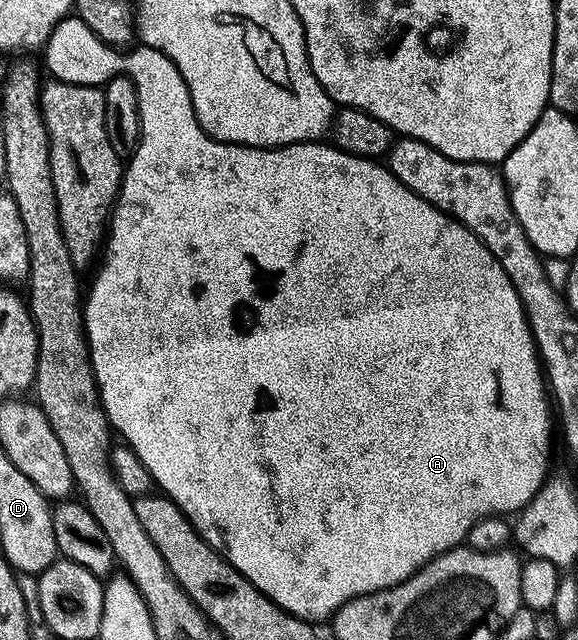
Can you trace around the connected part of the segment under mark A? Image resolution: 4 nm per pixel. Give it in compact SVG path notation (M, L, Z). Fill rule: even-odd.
M67 16L67 17L65 17L65 18L61 18L61 19L60 19L60 21L58 21L58 23L56 23L56 24L55 24L55 26L54 26L54 27L53 27L53 28L52 28L52 32L51 32L51 33L50 33L50 35L49 35L49 36L48 36L48 40L47 40L47 41L46 41L46 44L45 44L45 47L44 47L44 55L45 55L45 54L46 54L46 66L47 66L47 68L48 68L48 69L50 69L50 70L51 70L51 72L52 72L52 73L54 73L54 74L51 74L51 75L53 75L53 77L54 77L54 78L55 78L55 79L58 79L58 80L69 80L69 81L71 81L71 82L80 82L80 83L82 83L82 85L83 85L83 86L97 86L97 87L101 87L101 86L102 86L102 85L103 85L103 84L105 84L105 83L107 83L107 82L109 82L109 81L110 81L110 79L112 79L112 78L117 78L117 77L119 77L119 76L122 76L122 75L125 75L125 77L127 77L127 78L130 78L130 79L131 79L131 80L132 80L132 84L136 84L136 92L137 92L137 93L138 93L138 103L139 103L139 104L140 104L140 120L141 120L141 121L142 121L142 139L141 139L141 140L139 140L139 141L138 141L138 147L136 147L136 148L135 148L135 150L134 150L134 153L133 153L133 154L131 154L131 155L129 155L129 158L128 158L128 161L127 161L127 162L126 162L126 163L125 163L125 166L124 166L124 173L123 173L123 176L122 176L122 187L120 187L120 189L119 189L119 190L118 190L118 201L117 201L117 202L115 202L115 203L114 203L114 208L113 208L113 211L112 211L112 213L111 213L111 215L110 215L110 217L109 217L109 219L108 219L108 233L107 233L107 234L106 234L106 235L105 235L105 238L104 238L104 249L103 249L103 250L102 250L102 251L101 251L101 254L100 254L100 261L99 261L99 262L98 262L98 263L97 263L97 266L98 266L98 265L99 265L99 266L98 266L98 275L96 275L96 276L95 276L95 278L94 278L94 283L92 283L92 284L91 284L91 286L90 286L90 291L89 291L89 290L88 290L88 289L87 289L87 290L86 290L86 291L85 291L85 294L84 294L84 305L83 305L83 307L82 307L82 325L83 325L83 326L85 326L85 328L86 328L86 342L87 342L87 344L88 344L88 345L89 345L89 346L90 346L90 363L91 363L91 364L92 364L92 372L93 372L93 373L94 373L94 379L95 379L95 380L96 380L96 384L97 384L97 385L98 385L98 399L100 399L100 401L101 401L101 402L102 402L102 407L103 407L103 408L104 408L104 412L105 412L105 413L106 413L106 418L107 418L107 420L108 420L108 421L109 421L109 422L110 422L110 424L111 424L111 427L112 427L112 430L113 430L113 433L114 433L114 434L115 434L115 435L117 435L117 437L118 437L118 434L119 434L119 436L120 436L120 437L122 437L122 438L119 438L119 439L121 439L121 441L122 441L122 442L123 442L123 443L125 443L125 445L127 445L127 446L129 446L129 447L130 447L130 449L131 449L131 450L134 450L134 451L135 451L135 452L136 452L136 456L137 456L137 457L138 457L138 459L140 459L140 461L141 461L141 462L142 462L142 463L143 463L143 464L144 464L144 468L148 468L148 472L149 472L149 473L150 473L150 477L151 477L151 479L152 479L152 482L153 482L153 485L154 485L154 486L155 486L155 487L157 487L157 489L158 489L158 490L159 490L159 491L161 491L161 493L162 493L162 494L163 494L163 495L165 495L165 497L168 497L168 498L170 498L170 499L172 499L172 500L173 500L173 502L174 502L174 503L175 503L175 504L177 504L177 506L178 506L178 507L179 507L179 508L180 508L180 512L181 512L181 513L182 513L182 515L183 515L183 516L185 516L185 517L186 517L186 518L187 518L187 520L189 520L189 522L191 522L191 524L193 524L193 525L194 525L194 527L195 527L195 528L196 528L196 532L197 532L197 533L198 533L198 534L199 534L199 535L200 535L200 537L201 537L201 538L203 538L203 540L205 540L205 541L206 541L206 543L207 543L207 544L208 544L208 545L210 545L210 547L211 547L211 548L213 548L213 549L214 549L214 550L217 550L217 551L218 551L218 553L219 553L219 554L221 554L221 555L223 555L223 556L224 556L224 557L225 557L225 559L226 559L226 561L227 561L227 562L230 562L230 563L231 563L231 564L232 564L232 568L236 568L236 569L237 569L237 570L239 570L239 571L240 571L240 572L241 572L241 573L242 573L242 575L243 575L243 576L244 576L244 577L245 577L245 578L247 578L247 580L249 580L249 581L250 581L250 583L251 583L251 584L252 584L252 585L254 585L254 586L255 586L255 588L257 588L257 590L259 590L259 591L260 591L260 592L264 592L264 596L268 596L268 600L272 600L272 601L273 601L273 602L275 602L275 603L276 603L276 605L277 605L277 606L279 606L279 607L280 607L280 608L284 608L284 609L285 609L285 610L286 610L286 611L288 611L288 613L289 613L289 614L291 614L291 615L292 615L292 616L296 616L296 617L297 617L297 618L303 618L303 620L304 620L304 621L306 621L306 622L309 622L309 623L311 623L311 624L319 624L319 623L318 623L318 622L322 622L322 621L324 621L324 620L325 620L325 618L326 618L326 621L327 621L327 620L330 620L330 619L333 619L333 616L334 616L334 614L335 614L335 612L337 612L337 611L338 611L338 609L339 609L339 608L340 608L340 607L341 607L341 606L343 606L343 604L345 604L345 603L346 603L346 602L347 602L347 601L348 601L348 600L352 600L352 599L353 599L353 598L356 598L356 597L358 597L358 595L359 595L359 594L371 594L371 593L372 593L372 592L376 592L376 591L377 591L377 590L387 590L387 589L388 589L388 588L392 588L392 587L393 587L393 586L395 586L395 585L396 585L396 584L400 584L400 583L401 583L401 582L403 582L403 581L404 581L404 580L408 580L408 579L409 579L409 578L411 578L411 577L412 577L412 576L413 576L413 575L414 575L414 574L415 574L415 572L417 572L417 570L419 570L419 569L420 569L420 568L424 568L424 567L425 567L425 566L426 566L426 565L427 565L427 564L428 564L428 563L429 563L429 562L431 562L431 561L432 561L432 559L433 559L433 558L435 558L435 557L436 557L436 556L440 556L440 555L441 555L441 554L443 554L443 553L444 553L444 552L448 552L448 551L449 551L449 550L452 550L452 549L454 549L454 547L455 547L455 546L460 546L460 545L463 545L463 543L465 543L465 541L466 541L466 537L467 537L467 536L468 536L468 532L469 532L469 531L470 531L470 529L471 529L471 528L472 528L472 524L476 524L476 523L477 523L477 522L479 522L479 521L480 521L480 520L484 520L484 519L485 519L485 518L493 518L493 517L495 517L495 516L506 516L506 515L509 515L509 513L508 513L508 512L509 512L509 510L514 510L514 511L513 511L513 512L518 512L518 511L521 511L521 509L522 509L522 507L523 507L523 506L527 506L527 504L528 504L528 503L530 503L530 502L531 502L531 501L532 501L532 499L534 499L534 497L535 497L535 496L536 496L536 492L537 492L537 491L538 491L538 489L540 489L540 487L542 487L542 484L543 484L543 482L545 482L545 481L546 481L546 479L547 479L547 477L548 477L548 475L549 475L549 474L550 474L550 473L551 473L551 470L550 470L550 414L551 414L551 418L552 418L552 402L551 402L551 399L550 399L550 398L549 398L549 397L548 397L548 382L547 382L547 379L546 379L546 378L545 378L545 377L544 377L544 367L543 367L543 365L542 365L542 363L541 363L541 361L540 361L540 359L539 359L539 356L538 356L538 347L537 347L537 346L535 346L535 344L534 344L534 337L533 337L533 336L532 336L532 332L531 332L531 331L530 331L530 324L529 324L529 322L527 322L527 321L526 321L526 310L525 310L525 308L523 308L523 307L522 307L522 301L521 301L521 300L520 300L520 296L519 296L519 295L518 295L518 293L517 293L517 292L516 292L516 288L515 288L515 287L514 287L514 285L513 285L513 284L512 284L512 280L511 280L511 279L510 279L510 277L509 277L509 276L508 276L508 272L504 272L504 268L503 268L503 267L502 267L502 266L501 266L501 265L500 265L500 263L499 263L499 262L498 262L498 261L497 261L497 260L496 260L496 256L495 256L495 255L494 255L494 253L492 253L492 252L491 252L491 250L490 250L490 249L488 249L488 248L487 248L487 247L486 247L486 245L484 245L484 243L483 243L483 242L482 242L482 241L480 241L480 239L478 239L478 237L476 237L476 236L475 236L475 235L474 235L474 234L473 234L473 233L472 233L472 232L471 232L471 231L470 231L470 229L468 229L468 227L466 227L466 226L461 226L461 225L460 225L460 224L459 224L459 222L456 222L456 221L454 221L454 219L453 219L453 217L451 217L451 215L449 215L449 214L445 214L445 213L444 213L444 212L443 212L443 210L437 210L437 208L436 208L436 207L435 207L435 206L434 206L434 205L432 205L432 204L431 204L431 202L429 202L429 201L428 201L428 200L424 200L424 199L423 199L423 198L421 198L421 197L420 197L420 195L419 195L419 194L417 194L417 193L416 193L416 192L412 192L412 191L411 191L411 190L410 190L410 189L409 189L409 188L407 188L407 186L405 186L405 184L403 184L403 182L401 182L401 181L400 181L400 180L396 180L396 176L395 176L395 175L394 175L394 173L393 173L393 172L392 172L392 171L390 171L390 170L389 170L389 168L387 168L387 167L386 167L386 166L385 166L385 165L383 165L383 163L382 163L382 166L381 166L381 164L380 164L380 163L381 163L381 161L378 161L378 160L375 160L375 159L373 159L373 158L368 158L368 157L365 157L365 156L363 156L363 155L360 155L360 154L352 154L352 153L349 153L349 152L347 152L347 151L344 151L344 150L339 150L339 149L338 149L338 147L337 147L337 146L335 146L335 145L333 145L333 144L327 144L327 146L325 146L325 144L324 144L324 143L325 143L325 141L322 141L322 140L319 140L319 141L316 141L316 142L297 142L297 143L296 143L296 144L288 144L288 145L287 145L287 146L241 146L241 145L240 145L240 144L236 144L236 143L235 143L235 142L221 142L221 141L220 141L220 140L216 140L216 139L215 139L215 138L212 138L212 137L210 137L210 135L209 135L209 134L206 134L206 133L205 133L205 132L204 132L204 128L203 128L203 127L202 127L202 126L201 126L201 124L200 124L200 123L198 123L198 121L197 121L197 120L196 120L196 116L195 116L195 115L194 115L194 110L193 110L193 109L192 109L192 107L191 107L191 106L190 106L190 93L189 93L189 92L188 92L188 84L184 84L184 76L180 76L180 72L179 72L179 71L178 71L178 69L177 69L177 68L176 68L176 64L172 64L172 60L168 60L168 56L164 56L164 52L160 52L160 51L159 51L159 50L157 50L157 49L156 49L156 48L152 48L152 47L151 47L151 46L143 46L143 45L141 45L141 44L138 44L138 45L135 45L135 46L134 46L134 47L133 47L133 48L130 48L130 49L127 49L127 50L126 50L126 51L125 51L125 52L123 52L123 51L122 51L122 50L121 50L121 49L118 49L118 48L111 48L111 47L109 47L109 46L107 46L107 45L106 45L106 43L105 43L105 42L102 42L102 41L101 41L101 40L100 40L100 39L98 39L98 38L97 38L97 36L95 36L95 35L94 35L94 34L93 34L93 32L91 32L91 31L90 31L90 30L89 30L89 29L88 29L88 28L87 28L87 26L85 26L85 24L83 24L83 22L82 22L82 21L80 21L80 19L78 19L78 18L77 18L77 17L76 17L76 16Z

